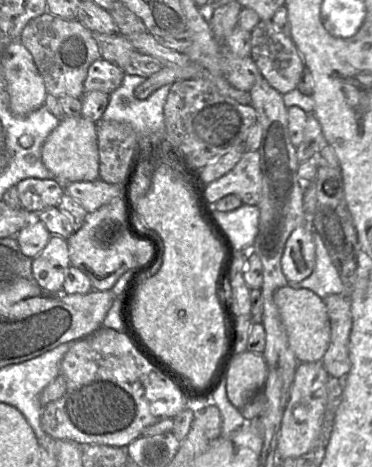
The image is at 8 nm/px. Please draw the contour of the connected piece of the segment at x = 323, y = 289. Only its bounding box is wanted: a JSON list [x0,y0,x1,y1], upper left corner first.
[289,229,345,298]

